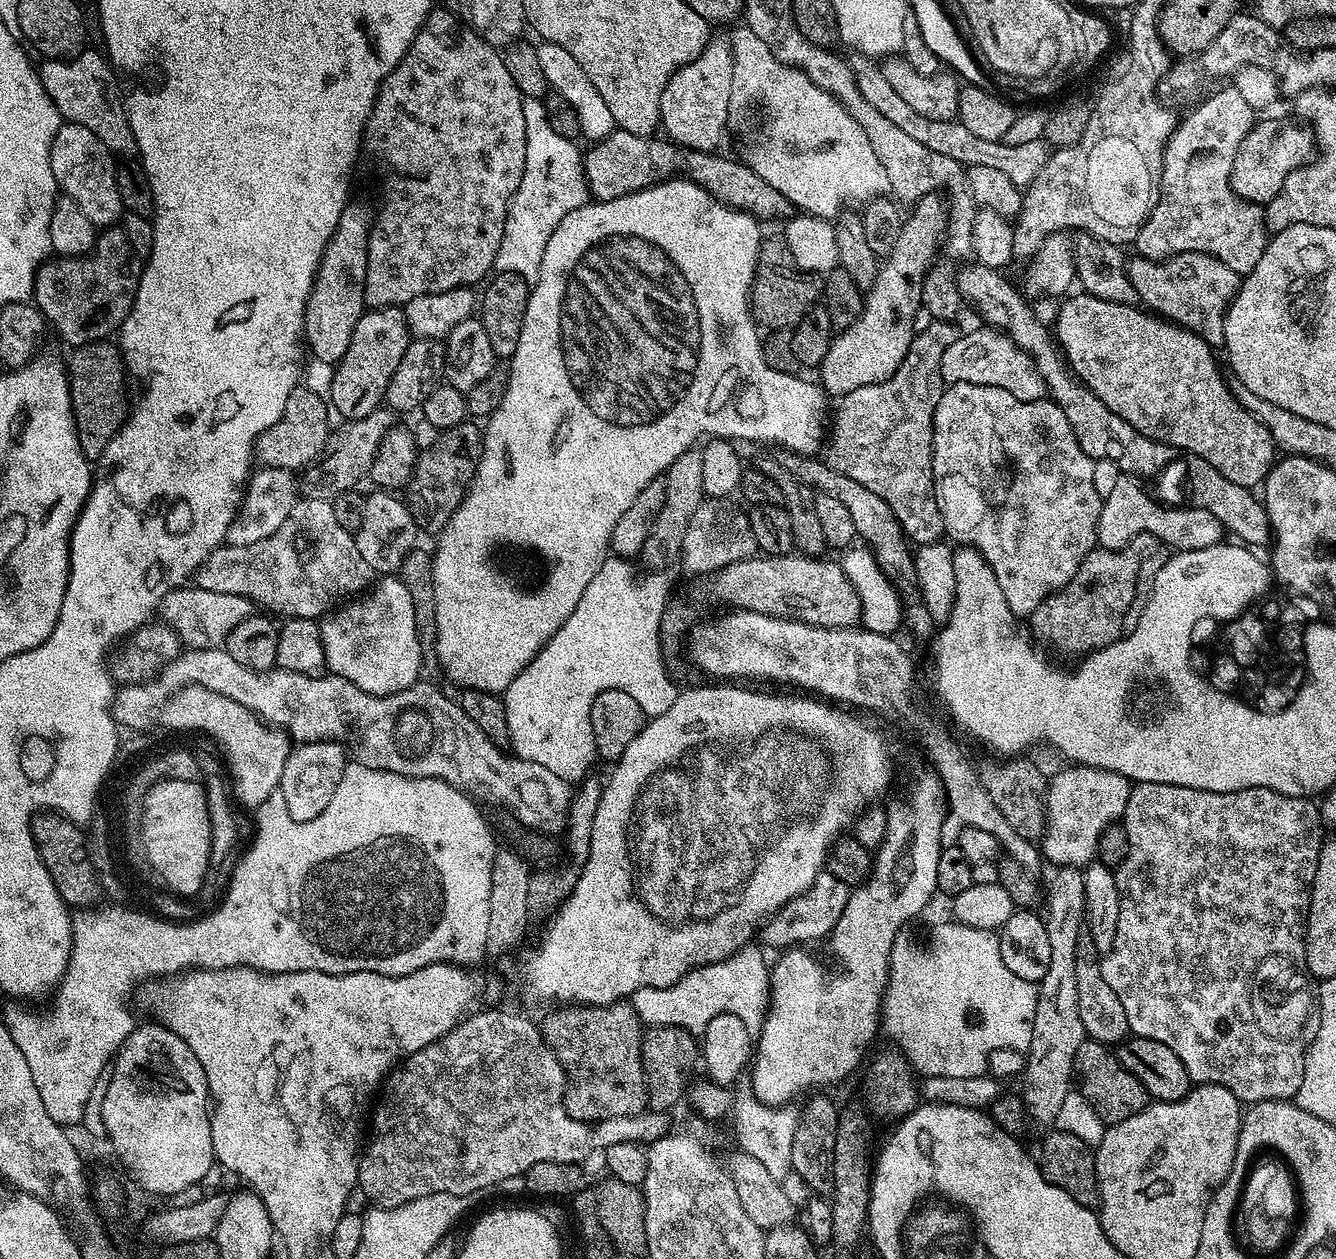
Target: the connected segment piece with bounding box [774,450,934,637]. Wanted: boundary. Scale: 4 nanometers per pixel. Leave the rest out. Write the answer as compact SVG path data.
M780 450L775 453L774 459L782 466L786 466L786 470L790 470L790 474L794 474L802 482L809 484L813 490L819 490L838 498L838 502L842 502L842 506L846 506L846 510L850 510L850 518L854 518L857 537L872 549L880 568L888 575L889 580L900 594L901 601L904 603L902 620L906 628L908 624L909 630L914 635L931 637L934 632L934 627L932 628L934 617L920 599L920 589L916 586L914 552L894 510L890 510L890 506L886 506L886 502L878 494L874 494L874 490L866 490L866 486L862 486L862 482L854 482L854 478L842 474L833 468L831 463L824 461L823 464L816 456L802 456L799 452Z

